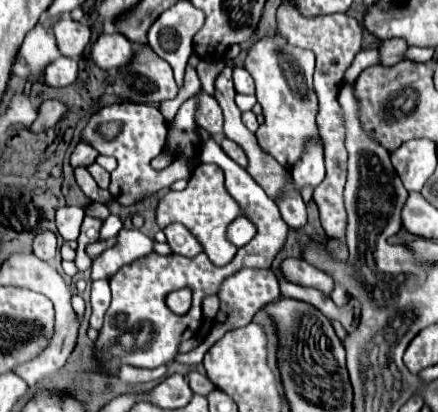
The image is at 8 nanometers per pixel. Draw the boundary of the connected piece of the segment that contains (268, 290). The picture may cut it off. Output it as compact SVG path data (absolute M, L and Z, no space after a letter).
M241 269L239 273L227 277L227 281L223 281L223 285L219 287L219 313L215 317L215 321L211 321L211 331L209 335L203 339L203 343L193 349L191 353L185 353L185 355L177 355L175 359L179 363L201 363L203 361L203 355L211 349L211 345L215 341L219 341L219 337L223 337L227 331L231 329L237 329L237 327L245 327L247 323L251 323L253 315L267 303L275 301L281 293L279 293L279 283L277 283L277 277L271 269Z

